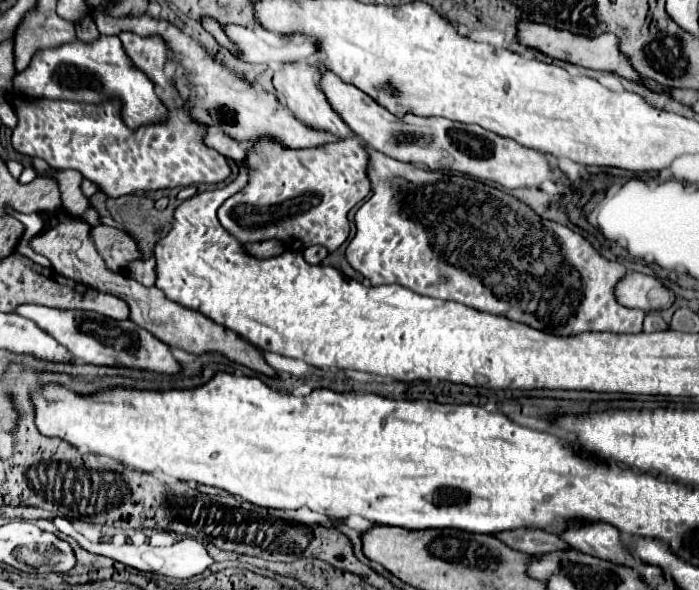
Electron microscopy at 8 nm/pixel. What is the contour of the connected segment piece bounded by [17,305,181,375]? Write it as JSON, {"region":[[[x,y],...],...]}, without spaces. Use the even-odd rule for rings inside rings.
{"region":[[[21,305],[17,313],[35,321],[43,331],[47,331],[63,347],[67,347],[75,359],[83,363],[107,367],[135,367],[139,371],[153,371],[163,375],[175,375],[181,371],[181,363],[173,357],[169,345],[159,343],[153,333],[135,325],[133,321],[111,321],[109,317],[103,317],[99,313],[61,311],[43,305]]]}

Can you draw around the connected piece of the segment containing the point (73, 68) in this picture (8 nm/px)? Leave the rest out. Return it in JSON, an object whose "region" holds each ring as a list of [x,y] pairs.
{"region":[[[99,35],[99,39],[91,43],[75,39],[59,47],[37,49],[29,67],[15,77],[15,91],[29,97],[67,99],[81,103],[103,103],[111,97],[117,97],[123,103],[121,115],[129,129],[163,121],[163,117],[167,115],[167,109],[155,95],[153,83],[145,73],[135,69],[131,61],[127,61],[121,41],[107,35]]]}

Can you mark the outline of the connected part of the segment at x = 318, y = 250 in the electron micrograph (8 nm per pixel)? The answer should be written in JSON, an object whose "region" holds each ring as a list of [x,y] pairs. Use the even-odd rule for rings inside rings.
{"region":[[[317,245],[303,251],[303,259],[307,259],[307,263],[311,263],[311,265],[319,265],[325,257],[327,257],[327,251],[323,247],[317,247]]]}

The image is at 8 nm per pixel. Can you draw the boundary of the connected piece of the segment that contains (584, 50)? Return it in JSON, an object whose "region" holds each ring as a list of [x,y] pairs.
{"region":[[[519,21],[517,23],[517,41],[521,45],[537,49],[537,51],[545,53],[547,57],[553,57],[553,59],[559,59],[559,61],[567,61],[567,63],[581,65],[581,67],[587,67],[587,69],[597,69],[597,71],[611,71],[611,73],[617,73],[617,75],[621,75],[623,79],[629,79],[629,81],[643,81],[639,77],[639,73],[633,69],[629,57],[619,49],[619,39],[613,33],[603,33],[599,37],[583,37],[583,35],[575,35],[571,31],[555,29],[555,27],[545,25],[545,23]]]}

